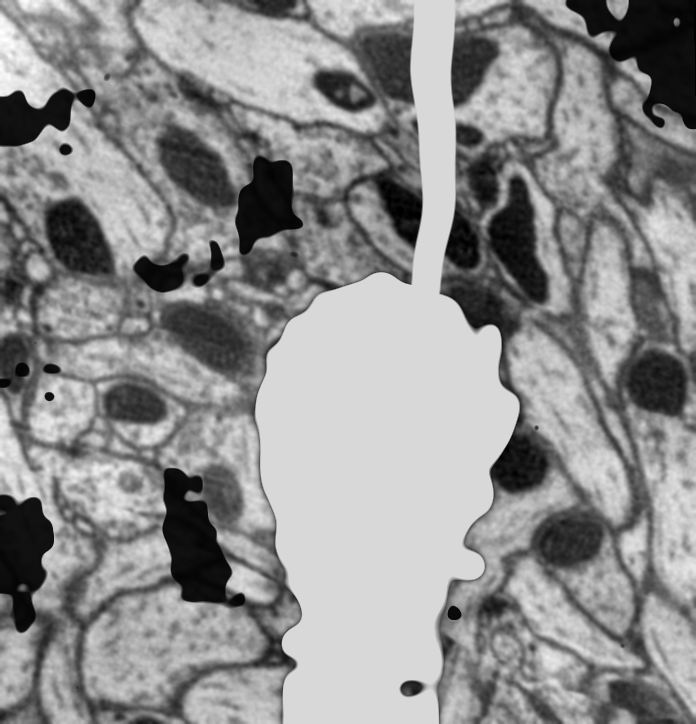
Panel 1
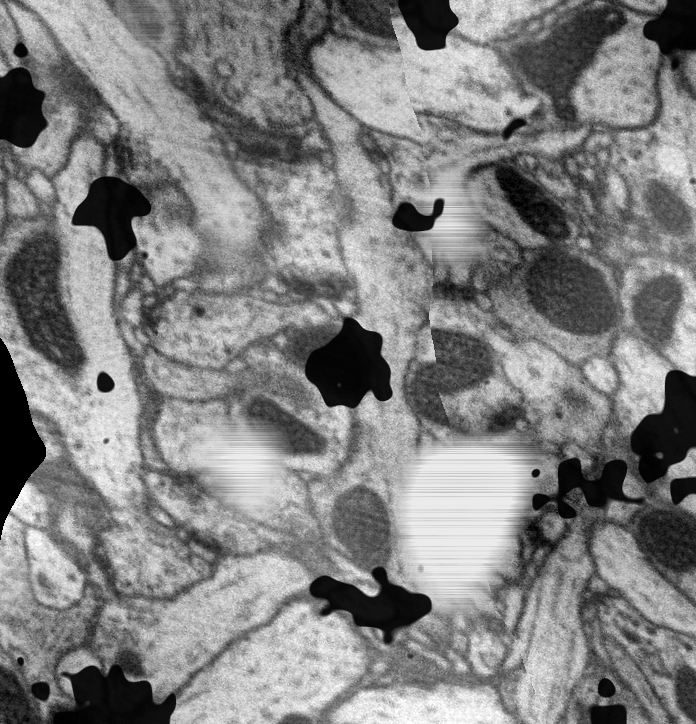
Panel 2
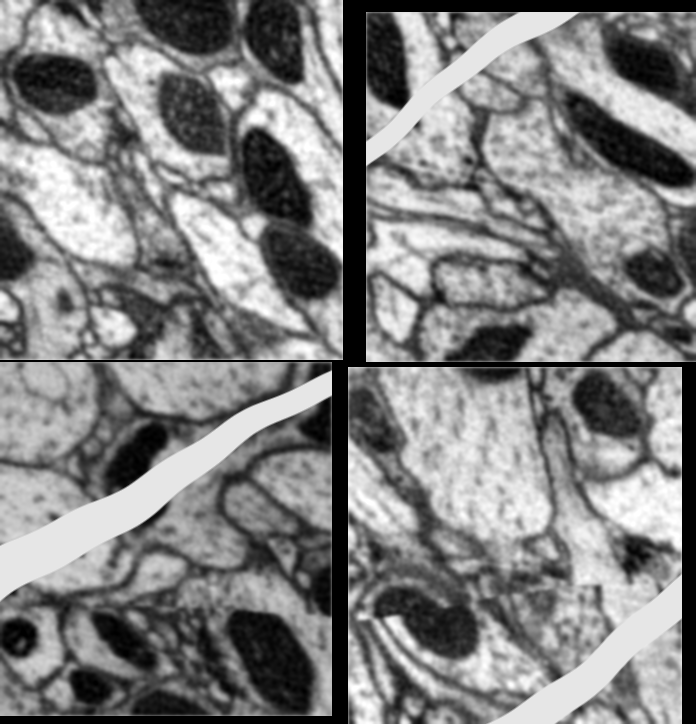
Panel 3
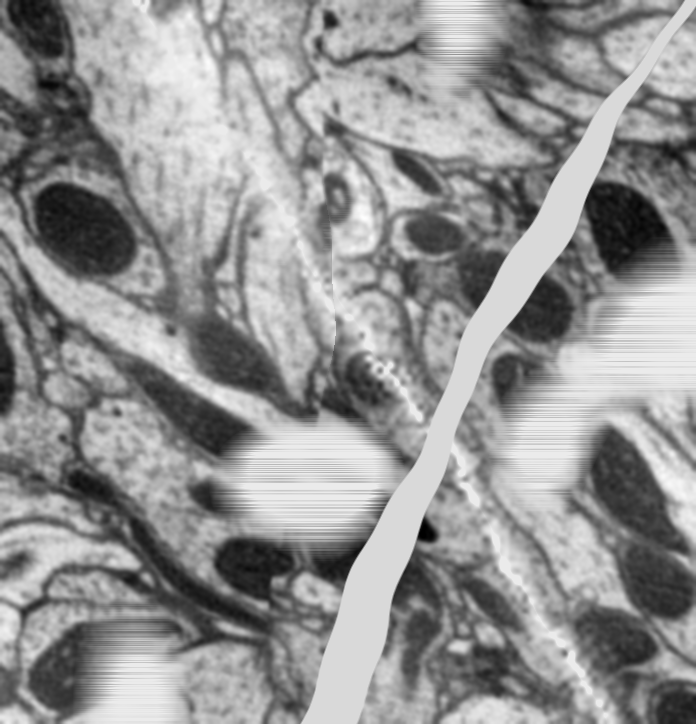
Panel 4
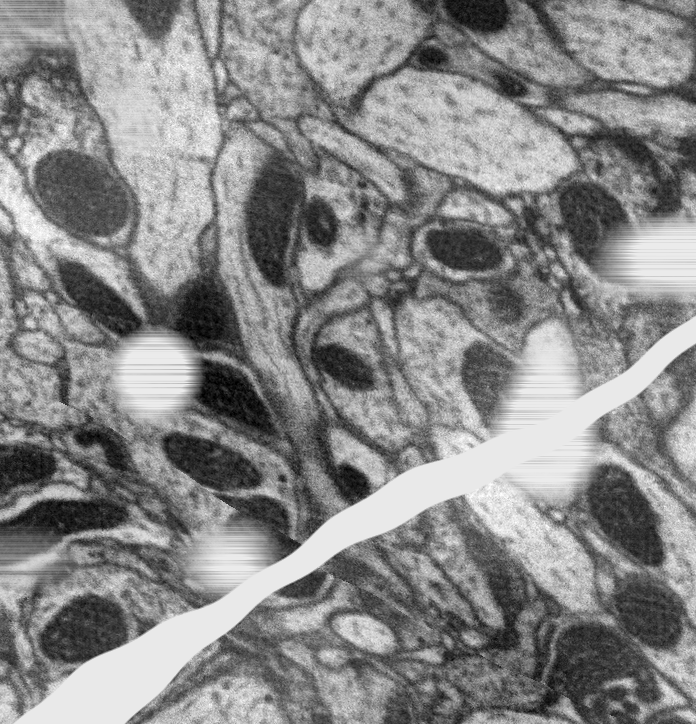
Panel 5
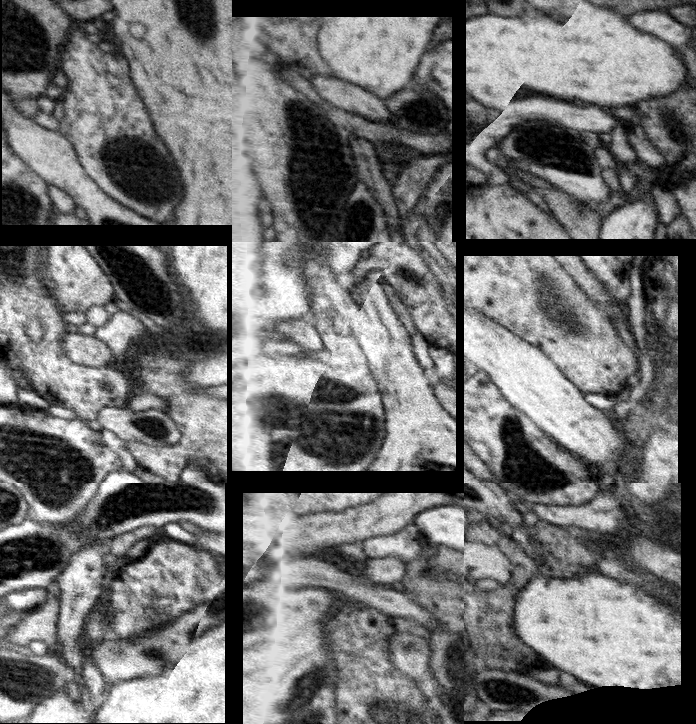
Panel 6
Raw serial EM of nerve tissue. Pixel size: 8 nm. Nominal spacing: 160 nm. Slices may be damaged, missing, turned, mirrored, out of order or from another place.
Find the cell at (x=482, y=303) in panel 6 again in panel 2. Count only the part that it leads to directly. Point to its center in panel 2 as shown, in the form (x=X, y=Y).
(x=569, y=409)

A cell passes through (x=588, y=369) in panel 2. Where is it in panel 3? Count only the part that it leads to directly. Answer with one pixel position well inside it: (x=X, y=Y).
(x=233, y=85)

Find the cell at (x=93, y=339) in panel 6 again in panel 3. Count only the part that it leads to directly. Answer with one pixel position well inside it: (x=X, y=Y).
(x=481, y=90)

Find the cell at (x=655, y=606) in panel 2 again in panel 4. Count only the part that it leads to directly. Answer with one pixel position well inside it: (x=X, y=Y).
(x=584, y=567)

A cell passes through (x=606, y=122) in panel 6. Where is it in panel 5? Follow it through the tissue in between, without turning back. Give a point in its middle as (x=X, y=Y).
(x=472, y=205)

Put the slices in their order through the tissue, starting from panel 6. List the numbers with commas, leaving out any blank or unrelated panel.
6, 5, 4, 3, 2, 1

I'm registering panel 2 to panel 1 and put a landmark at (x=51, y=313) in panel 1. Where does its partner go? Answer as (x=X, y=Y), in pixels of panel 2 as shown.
(x=175, y=343)

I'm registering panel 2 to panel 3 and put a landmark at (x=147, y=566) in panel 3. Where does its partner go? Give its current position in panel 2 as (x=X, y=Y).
(x=576, y=119)

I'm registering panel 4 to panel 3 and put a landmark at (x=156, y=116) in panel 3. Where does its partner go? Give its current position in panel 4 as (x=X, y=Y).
(x=501, y=413)

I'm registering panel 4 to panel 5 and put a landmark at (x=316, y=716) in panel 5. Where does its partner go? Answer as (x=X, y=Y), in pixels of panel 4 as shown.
(x=286, y=685)

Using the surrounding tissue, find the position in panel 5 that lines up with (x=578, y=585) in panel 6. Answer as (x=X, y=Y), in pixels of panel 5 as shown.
(x=532, y=719)

